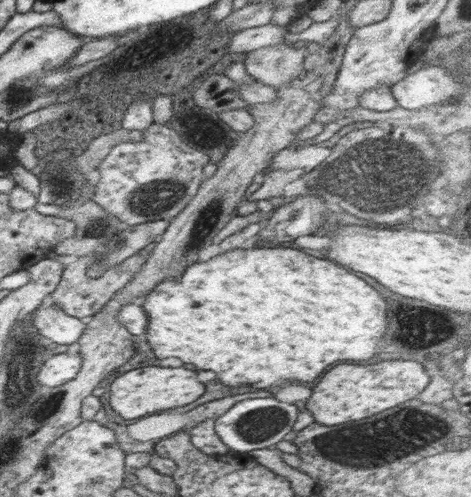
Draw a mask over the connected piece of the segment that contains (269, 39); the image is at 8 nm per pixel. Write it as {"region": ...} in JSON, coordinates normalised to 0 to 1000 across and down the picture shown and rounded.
{"region":[[[573,42],[561,52],[520,56],[499,66],[480,91],[486,107],[520,107],[590,91],[601,82],[599,70],[611,60],[609,50],[586,50]]]}

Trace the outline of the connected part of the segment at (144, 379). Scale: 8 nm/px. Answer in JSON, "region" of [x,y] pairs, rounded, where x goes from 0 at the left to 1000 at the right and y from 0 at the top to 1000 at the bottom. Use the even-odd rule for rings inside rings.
{"region":[[[310,736],[310,740],[289,740],[276,748],[263,748],[255,761],[238,765],[229,783],[234,785],[231,811],[238,825],[268,845],[285,845],[285,841],[293,845],[352,825],[391,823],[397,813],[425,801],[435,787],[433,773],[416,765],[412,744],[335,740],[335,736]]]}

